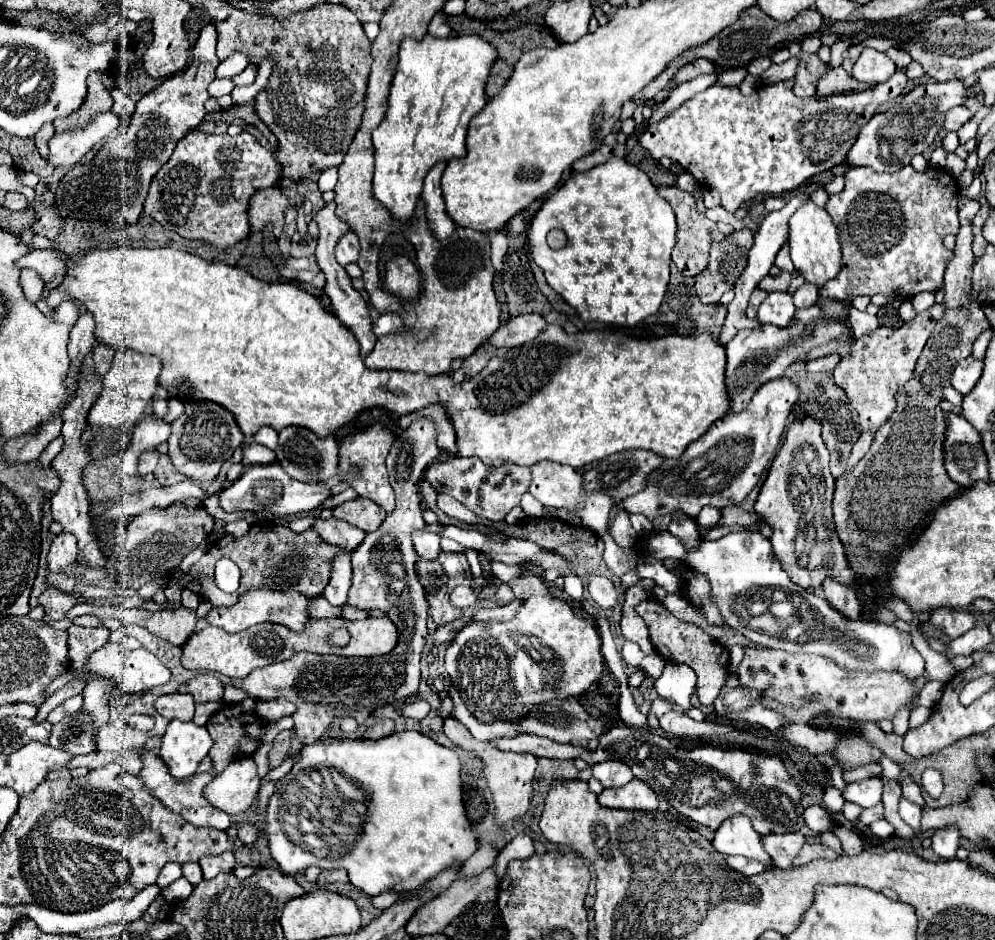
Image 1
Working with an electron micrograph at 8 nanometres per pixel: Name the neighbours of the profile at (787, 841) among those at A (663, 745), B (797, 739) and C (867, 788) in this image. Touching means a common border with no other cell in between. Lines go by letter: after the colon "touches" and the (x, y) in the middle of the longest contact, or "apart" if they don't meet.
A: touches (780, 833)
B: apart
C: apart

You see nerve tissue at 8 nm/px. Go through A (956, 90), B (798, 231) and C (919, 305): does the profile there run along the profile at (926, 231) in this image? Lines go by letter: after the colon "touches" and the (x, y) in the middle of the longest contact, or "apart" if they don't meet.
A: touches (878, 171)
B: touches (839, 245)
C: touches (922, 290)

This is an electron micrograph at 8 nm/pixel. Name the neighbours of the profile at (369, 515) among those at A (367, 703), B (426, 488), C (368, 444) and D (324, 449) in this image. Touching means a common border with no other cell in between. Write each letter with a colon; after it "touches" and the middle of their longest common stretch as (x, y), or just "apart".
A: touches (379, 526)
B: apart
C: touches (374, 502)
D: apart

